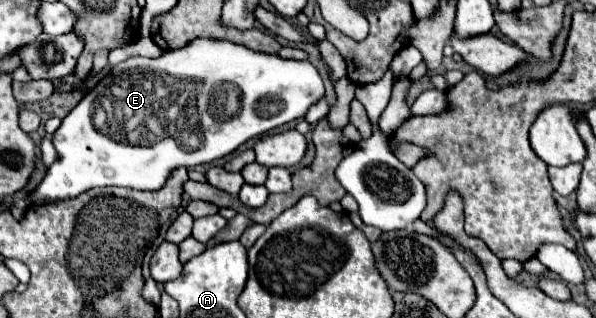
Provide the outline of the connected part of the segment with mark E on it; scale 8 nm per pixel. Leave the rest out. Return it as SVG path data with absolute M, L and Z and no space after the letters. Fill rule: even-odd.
M195 39L185 49L165 51L159 59L131 57L111 67L111 73L79 101L53 133L57 161L49 167L35 193L29 195L31 203L71 199L83 191L105 185L155 191L163 187L173 169L195 167L225 157L255 135L303 119L309 107L323 97L325 85L311 61L293 61L279 55L257 53L229 41ZM97 113L105 113L101 123L95 123Z

